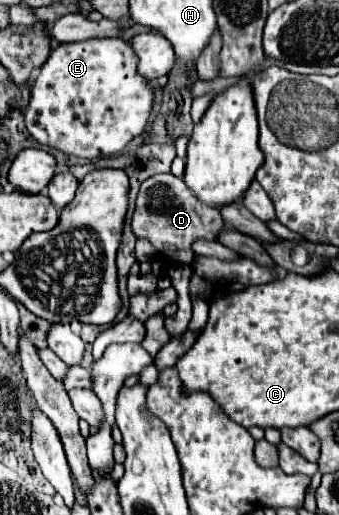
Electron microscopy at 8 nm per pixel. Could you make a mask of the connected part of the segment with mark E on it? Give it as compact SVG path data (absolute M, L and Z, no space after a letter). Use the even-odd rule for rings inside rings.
M121 37L57 45L31 87L25 123L33 139L85 159L119 153L143 133L153 107L151 81L137 73L137 63L131 41Z

